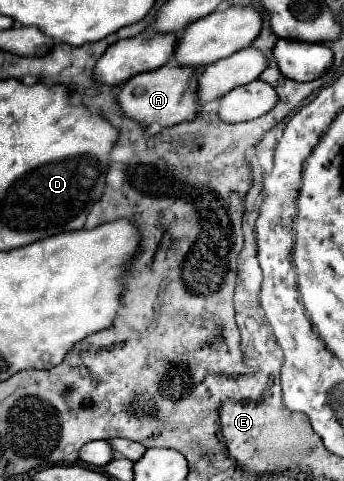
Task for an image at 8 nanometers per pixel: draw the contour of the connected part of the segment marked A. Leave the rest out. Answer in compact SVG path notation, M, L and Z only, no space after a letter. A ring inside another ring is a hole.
M166 64L158 70L136 74L122 86L118 94L118 104L128 118L134 118L142 126L150 126L152 122L158 122L160 126L174 126L180 122L190 122L200 112L200 98L198 98L200 72L202 68Z

